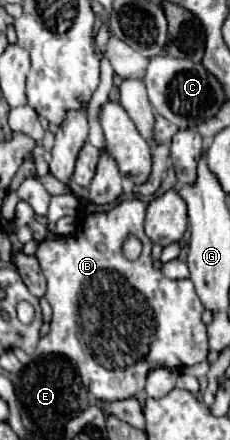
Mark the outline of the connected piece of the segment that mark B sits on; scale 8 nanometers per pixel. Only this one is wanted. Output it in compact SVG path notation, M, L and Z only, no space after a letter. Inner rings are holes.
M126 199L126 201L120 201L114 209L110 209L108 213L92 213L92 215L86 215L78 227L78 231L72 235L72 237L62 237L58 241L42 241L38 245L38 251L36 251L36 257L40 261L40 267L46 275L46 281L48 281L48 291L46 291L46 299L48 303L52 305L52 321L50 321L50 333L46 337L40 339L38 343L38 349L36 349L36 355L46 355L46 353L58 353L58 355L66 355L68 359L72 359L80 371L80 377L84 377L84 385L90 393L94 393L96 399L100 401L118 401L118 399L128 399L128 397L134 397L138 395L142 389L144 389L144 383L146 383L146 375L150 369L156 369L156 367L168 367L168 369L176 369L176 367L186 367L186 365L196 365L196 363L202 363L206 361L206 355L208 355L208 339L206 339L206 325L200 321L200 315L204 311L204 307L200 305L200 299L196 297L196 291L194 291L194 285L190 279L182 279L182 281L172 281L168 277L162 275L160 269L154 269L152 265L152 259L150 259L150 249L152 249L152 243L148 241L148 237L144 235L144 229L142 229L142 223L144 223L144 213L146 213L146 203L142 203L140 199ZM128 235L134 235L142 241L144 249L142 249L142 255L136 259L136 261L128 261L122 253L122 247L124 247L124 241L128 239Z

